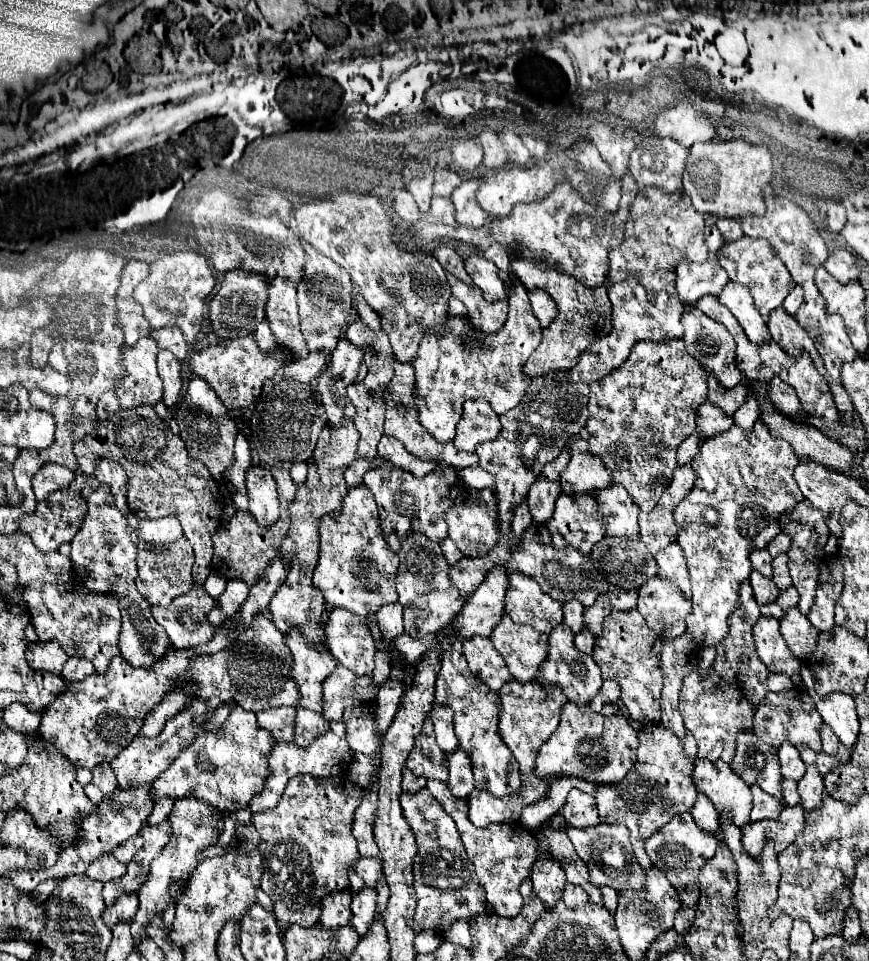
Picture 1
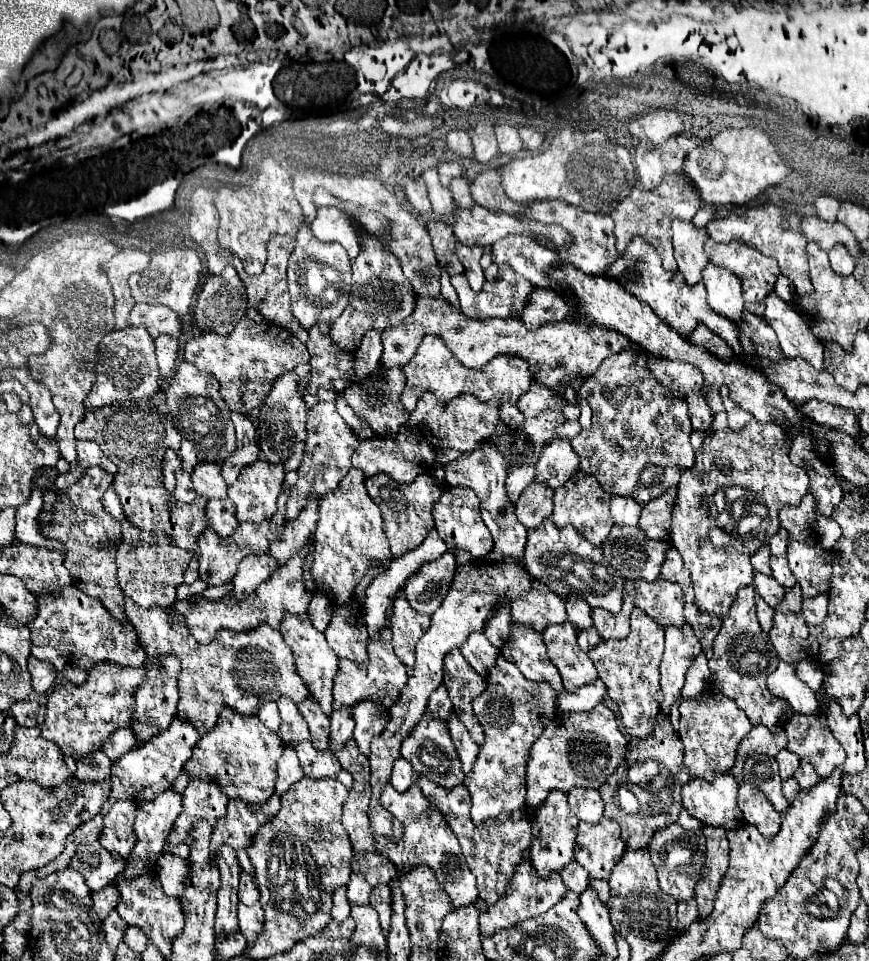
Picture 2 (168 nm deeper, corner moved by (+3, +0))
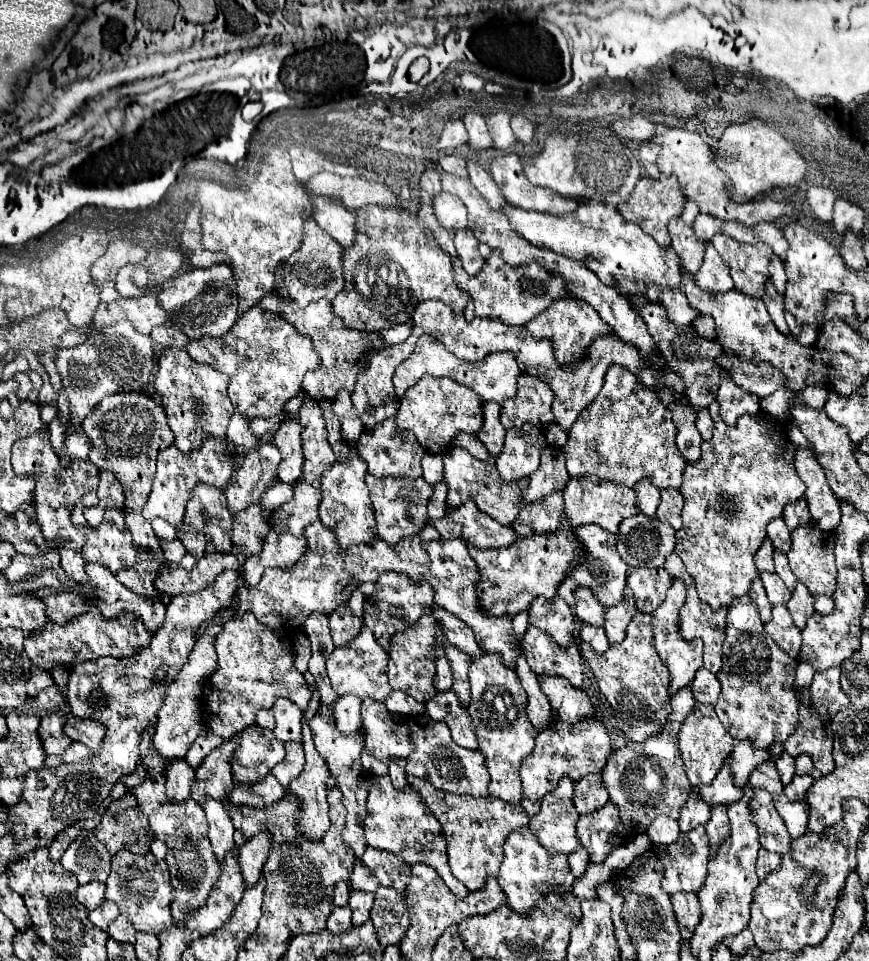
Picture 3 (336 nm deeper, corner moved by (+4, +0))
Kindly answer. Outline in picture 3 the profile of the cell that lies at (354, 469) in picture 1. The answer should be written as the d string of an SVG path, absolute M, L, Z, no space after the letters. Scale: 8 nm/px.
M394 418L384 420L380 426L376 426L376 430L366 430L362 438L356 442L356 452L360 458L364 458L364 462L368 464L368 472L372 476L392 476L392 478L422 476L420 460L424 456L424 448L420 446L420 442L416 442L416 438L412 438L412 434L408 434L406 430L400 430Z

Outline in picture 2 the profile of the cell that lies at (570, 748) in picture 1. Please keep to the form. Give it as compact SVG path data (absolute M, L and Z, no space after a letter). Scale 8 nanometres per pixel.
M597 704L591 712L561 714L551 722L531 748L527 762L527 806L539 808L553 788L569 792L577 786L599 788L607 776L621 766L627 740L617 730L613 712L605 704Z

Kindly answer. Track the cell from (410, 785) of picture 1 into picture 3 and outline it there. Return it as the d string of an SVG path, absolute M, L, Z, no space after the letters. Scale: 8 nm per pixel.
M396 758L390 762L390 780L392 780L392 786L396 790L404 790L408 786L408 780L406 780L406 760L404 758Z

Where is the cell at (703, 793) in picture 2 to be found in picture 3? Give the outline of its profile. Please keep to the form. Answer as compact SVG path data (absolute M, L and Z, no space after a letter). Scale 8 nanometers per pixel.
M690 796L686 800L682 812L680 812L680 818L678 818L680 830L682 832L688 832L688 830L692 830L692 828L696 828L700 824L704 826L708 822L708 818L710 818L710 810L712 808L706 802L700 802L700 798Z

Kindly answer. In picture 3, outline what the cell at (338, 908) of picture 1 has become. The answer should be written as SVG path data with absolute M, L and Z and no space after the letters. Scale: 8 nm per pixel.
M338 882L336 890L334 890L334 906L346 906L348 904L348 896L350 896L348 882Z

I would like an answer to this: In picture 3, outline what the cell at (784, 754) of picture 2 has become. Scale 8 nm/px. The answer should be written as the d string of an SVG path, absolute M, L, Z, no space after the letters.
M784 752L784 754L780 754L780 758L776 758L774 762L776 762L776 768L778 768L780 780L782 780L784 784L788 784L788 782L792 780L792 776L794 776L794 758Z

